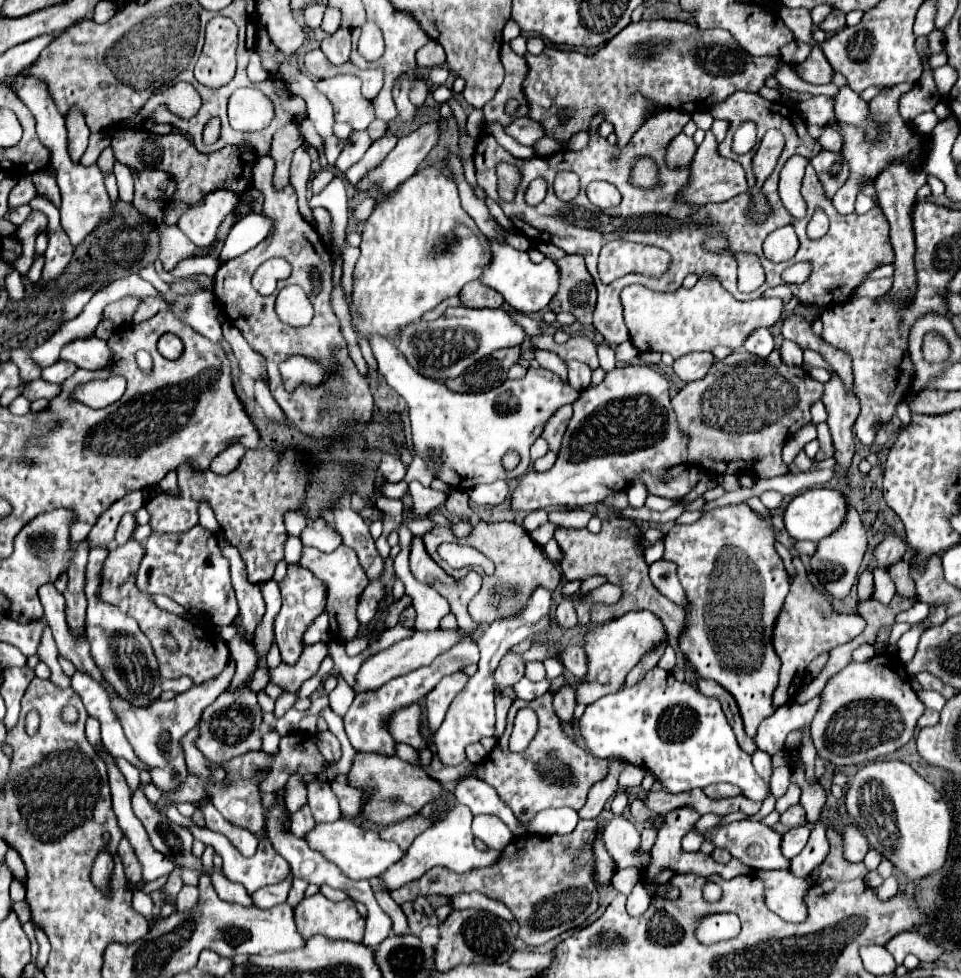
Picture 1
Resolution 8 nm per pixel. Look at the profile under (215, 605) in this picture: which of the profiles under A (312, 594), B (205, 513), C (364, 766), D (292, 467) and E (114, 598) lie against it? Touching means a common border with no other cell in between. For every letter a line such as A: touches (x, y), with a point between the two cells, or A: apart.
A: apart
B: touches (207, 528)
C: apart
D: touches (175, 532)
E: touches (139, 565)

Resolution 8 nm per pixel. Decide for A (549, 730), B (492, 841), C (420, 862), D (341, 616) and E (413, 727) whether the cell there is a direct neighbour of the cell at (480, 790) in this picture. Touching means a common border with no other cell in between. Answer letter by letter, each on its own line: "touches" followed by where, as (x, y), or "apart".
A: touches (499, 796)
B: touches (499, 818)
C: touches (467, 806)
D: apart
E: apart

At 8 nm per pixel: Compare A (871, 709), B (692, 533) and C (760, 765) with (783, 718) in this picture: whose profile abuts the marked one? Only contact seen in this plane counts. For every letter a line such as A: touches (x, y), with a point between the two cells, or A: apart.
A: touches (816, 710)
B: touches (763, 721)
C: touches (764, 751)

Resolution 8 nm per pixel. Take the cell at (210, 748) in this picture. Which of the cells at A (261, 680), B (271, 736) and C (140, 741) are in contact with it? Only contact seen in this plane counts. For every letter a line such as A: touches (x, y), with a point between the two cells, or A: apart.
A: touches (251, 685)
B: touches (261, 740)
C: touches (210, 704)

